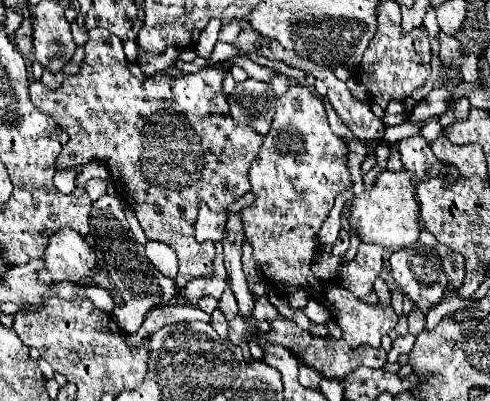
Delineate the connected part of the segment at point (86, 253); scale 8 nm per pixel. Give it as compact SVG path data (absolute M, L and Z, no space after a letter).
M72 228L56 230L48 238L40 260L44 262L44 268L38 270L38 280L42 284L56 280L88 284L92 282L92 270L96 268L96 254Z

